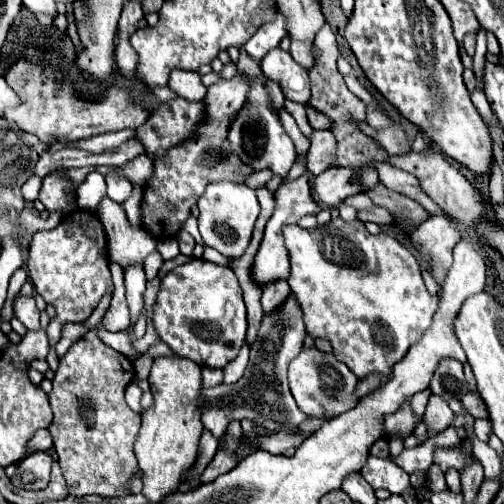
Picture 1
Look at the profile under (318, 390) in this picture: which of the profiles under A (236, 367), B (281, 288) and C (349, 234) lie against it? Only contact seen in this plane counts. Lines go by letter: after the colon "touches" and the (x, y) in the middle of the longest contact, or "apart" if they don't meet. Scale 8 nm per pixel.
A: apart
B: apart
C: touches (345, 364)

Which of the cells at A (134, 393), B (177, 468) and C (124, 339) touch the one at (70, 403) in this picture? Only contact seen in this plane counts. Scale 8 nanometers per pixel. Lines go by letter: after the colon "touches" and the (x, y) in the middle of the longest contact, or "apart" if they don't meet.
A: touches (127, 403)
B: touches (134, 442)
C: touches (111, 346)

